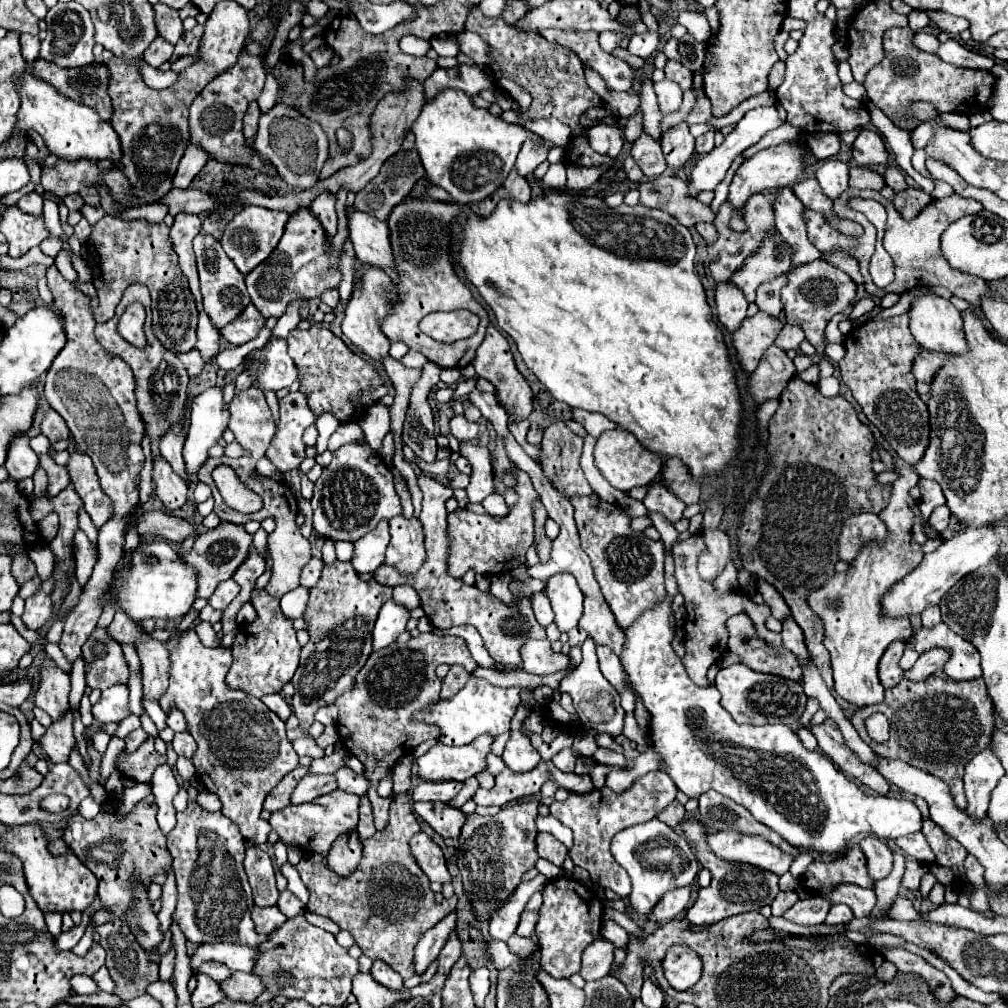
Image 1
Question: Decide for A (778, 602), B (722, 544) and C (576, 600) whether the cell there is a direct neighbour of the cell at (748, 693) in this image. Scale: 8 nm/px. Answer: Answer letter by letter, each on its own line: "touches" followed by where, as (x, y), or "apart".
A: apart
B: apart
C: apart

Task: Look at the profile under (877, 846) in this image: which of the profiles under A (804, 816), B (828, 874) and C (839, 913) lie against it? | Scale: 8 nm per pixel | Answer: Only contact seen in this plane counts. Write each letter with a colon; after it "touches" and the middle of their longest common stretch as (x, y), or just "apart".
A: touches (875, 836)
B: touches (865, 863)
C: apart

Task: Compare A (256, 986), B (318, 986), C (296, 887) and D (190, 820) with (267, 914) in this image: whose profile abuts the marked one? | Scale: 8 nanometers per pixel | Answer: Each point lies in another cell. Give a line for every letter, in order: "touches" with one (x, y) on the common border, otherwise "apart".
A: apart
B: touches (279, 926)
C: apart
D: touches (253, 921)

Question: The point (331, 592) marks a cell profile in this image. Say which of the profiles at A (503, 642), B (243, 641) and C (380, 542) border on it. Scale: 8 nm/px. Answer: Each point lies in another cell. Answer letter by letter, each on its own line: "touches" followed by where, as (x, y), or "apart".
A: touches (382, 584)
B: touches (298, 664)
C: touches (354, 567)

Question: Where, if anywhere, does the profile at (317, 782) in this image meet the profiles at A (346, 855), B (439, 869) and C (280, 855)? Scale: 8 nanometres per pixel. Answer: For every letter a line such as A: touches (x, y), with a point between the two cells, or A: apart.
A: apart
B: apart
C: apart

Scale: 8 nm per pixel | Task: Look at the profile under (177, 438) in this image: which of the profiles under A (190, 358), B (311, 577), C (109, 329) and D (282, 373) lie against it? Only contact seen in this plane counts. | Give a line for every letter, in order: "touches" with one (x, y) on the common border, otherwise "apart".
A: apart
B: apart
C: touches (170, 427)
D: apart

